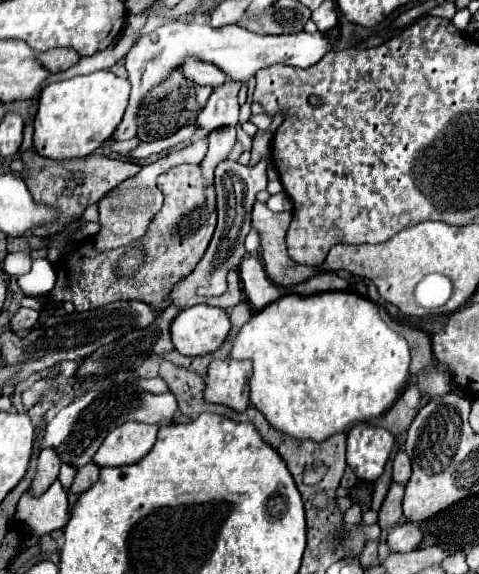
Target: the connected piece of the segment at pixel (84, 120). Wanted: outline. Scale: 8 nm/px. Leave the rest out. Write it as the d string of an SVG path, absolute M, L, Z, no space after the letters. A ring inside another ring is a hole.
M109 70L47 84L41 92L33 123L33 147L37 154L51 160L69 160L85 158L95 152L119 126L127 108L129 90L129 80L123 80Z

